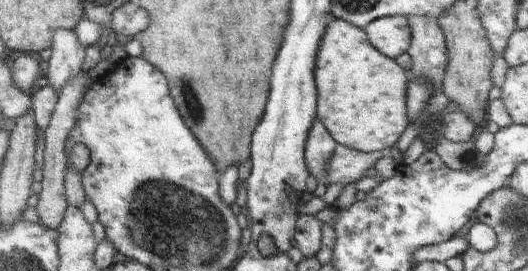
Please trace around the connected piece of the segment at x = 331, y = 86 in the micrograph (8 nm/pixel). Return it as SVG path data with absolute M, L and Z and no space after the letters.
M335 18L325 28L318 43L314 59L313 77L317 90L316 117L338 143L362 152L384 151L396 145L399 137L409 125L406 110L406 91L409 77L394 59L379 53L370 44L364 30Z

